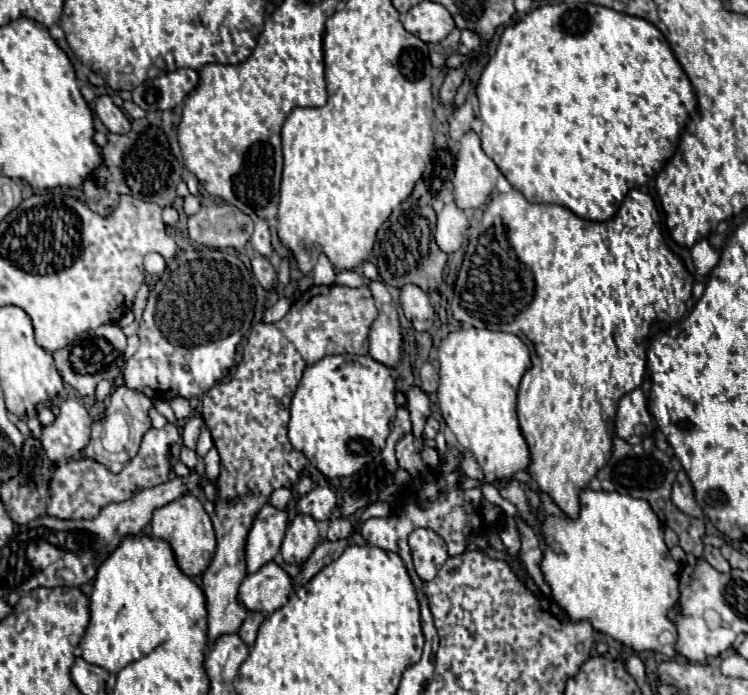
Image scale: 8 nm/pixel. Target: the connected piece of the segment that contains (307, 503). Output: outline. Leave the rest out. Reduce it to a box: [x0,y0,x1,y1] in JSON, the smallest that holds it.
[297,486,337,520]

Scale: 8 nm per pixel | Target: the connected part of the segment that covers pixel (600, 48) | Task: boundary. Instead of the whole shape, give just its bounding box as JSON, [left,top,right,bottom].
[475,2,697,222]

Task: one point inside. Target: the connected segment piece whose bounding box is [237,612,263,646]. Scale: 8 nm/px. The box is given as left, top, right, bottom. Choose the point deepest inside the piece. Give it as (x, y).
(248, 631)

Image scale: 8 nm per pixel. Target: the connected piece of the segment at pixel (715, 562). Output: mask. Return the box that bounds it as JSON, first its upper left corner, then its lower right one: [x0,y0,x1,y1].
[705,546,731,572]

